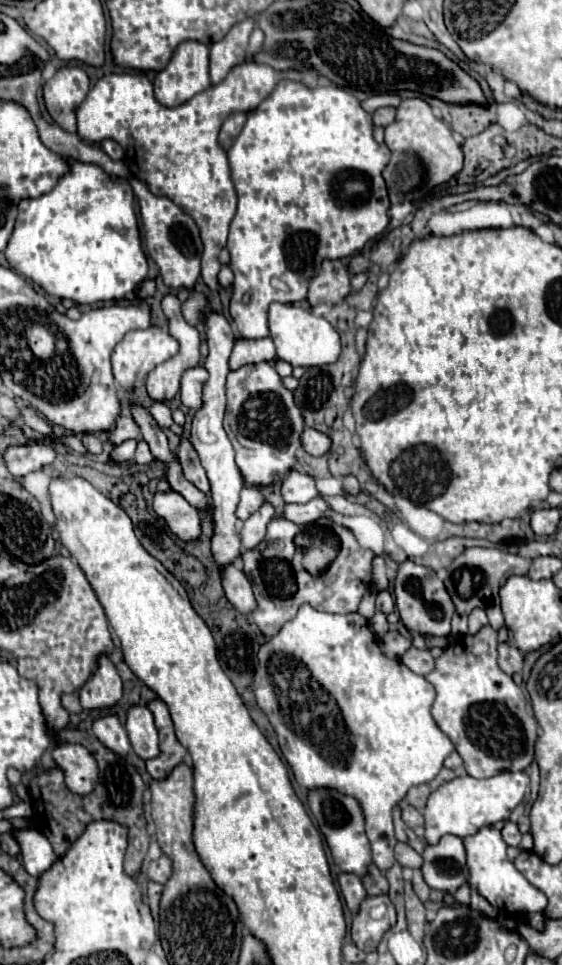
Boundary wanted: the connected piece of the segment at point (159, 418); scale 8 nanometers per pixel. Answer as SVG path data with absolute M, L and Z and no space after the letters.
M154 402L154 406L150 408L150 414L154 416L154 420L162 428L170 428L172 426L172 410L164 402Z

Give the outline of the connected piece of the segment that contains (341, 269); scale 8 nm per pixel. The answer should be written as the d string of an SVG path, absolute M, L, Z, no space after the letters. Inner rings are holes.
M326 260L320 272L310 280L308 302L314 306L316 302L324 302L334 306L342 302L350 294L350 272L340 260Z

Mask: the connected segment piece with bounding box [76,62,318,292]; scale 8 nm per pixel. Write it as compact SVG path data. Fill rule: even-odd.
M242 62L220 84L210 86L178 108L164 108L156 102L152 82L144 74L124 74L108 76L108 82L96 82L76 112L78 134L84 140L98 144L104 138L112 138L120 142L126 150L124 162L130 172L146 182L156 196L170 198L196 220L204 244L202 278L214 292L222 290L218 284L218 254L226 244L238 202L226 152L218 144L218 132L230 114L246 112L266 100L282 78L302 82L308 88L318 86L318 74L314 70L288 70L280 74L266 64Z

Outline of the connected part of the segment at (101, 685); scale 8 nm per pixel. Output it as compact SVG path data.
M106 654L98 658L98 666L88 682L80 688L80 702L84 708L110 708L122 696L122 680Z

